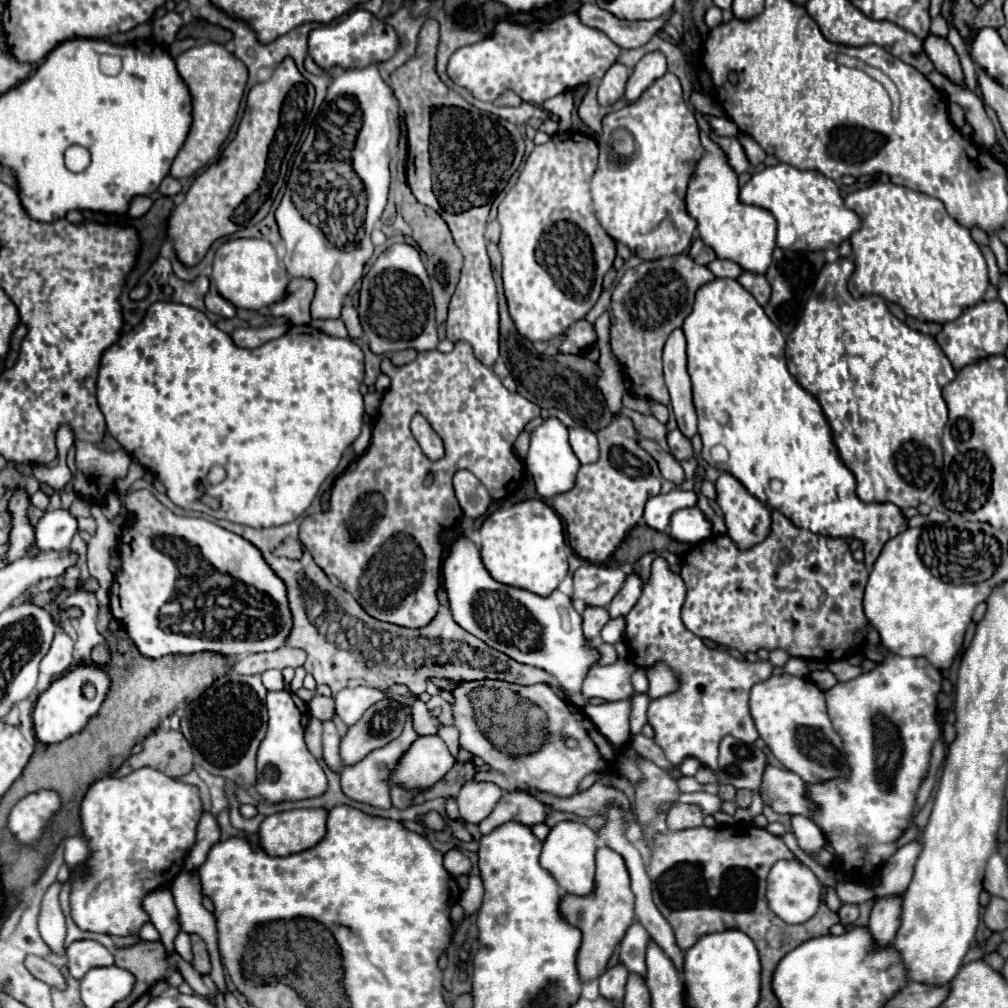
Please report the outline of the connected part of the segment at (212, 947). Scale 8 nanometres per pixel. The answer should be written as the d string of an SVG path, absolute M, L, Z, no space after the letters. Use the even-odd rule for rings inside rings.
M180 873L174 879L172 885L172 895L176 901L176 909L178 909L178 921L180 921L180 929L188 931L188 933L196 933L204 939L210 959L212 959L212 971L210 977L216 983L220 993L228 993L226 983L224 983L224 967L220 963L220 953L218 953L218 945L216 945L216 937L218 937L218 929L216 929L216 919L210 911L206 911L202 907L202 893L200 893L200 885L194 873Z

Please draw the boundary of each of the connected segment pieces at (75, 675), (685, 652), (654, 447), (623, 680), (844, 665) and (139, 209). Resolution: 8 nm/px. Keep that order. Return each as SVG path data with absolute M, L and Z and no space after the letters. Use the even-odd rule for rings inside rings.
M80 665L72 671L68 671L64 677L56 679L36 701L36 707L34 707L34 729L36 729L36 737L42 741L42 743L58 743L58 741L64 741L66 737L78 733L94 715L96 711L100 709L106 693L108 693L108 675L94 667L94 665ZM84 683L92 683L96 685L96 703L90 703L84 693L82 693L82 685Z
M658 555L650 567L650 579L642 587L642 595L626 617L624 641L630 643L632 661L648 669L656 663L666 663L678 677L680 687L656 701L650 701L648 723L656 731L656 745L664 751L672 765L680 765L686 757L696 757L704 767L718 771L718 749L726 735L744 743L758 739L756 725L750 715L748 699L756 683L772 677L770 661L744 663L728 651L710 649L700 637L688 631L680 619L680 609L686 597L686 585L680 573L670 569L664 555Z
M640 439L640 445L644 445L644 449L648 449L648 453L652 453L652 457L658 461L664 479L672 481L674 485L682 485L682 483L686 481L684 469L682 469L682 465L672 457L672 453L660 449L658 443L648 441L648 439Z
M618 659L614 665L593 665L582 683L582 694L608 702L624 701L634 695L630 675L636 669L632 661Z
M844 659L830 663L828 669L836 675L838 681L850 681L850 679L854 679L854 677L858 677L858 675L864 673L864 669L862 669L860 665L850 665L850 663L844 661Z
M136 197L136 201L132 201L132 205L130 205L130 209L128 209L128 217L130 217L130 219L138 219L138 217L142 217L150 207L152 207L152 199L150 199L150 197Z

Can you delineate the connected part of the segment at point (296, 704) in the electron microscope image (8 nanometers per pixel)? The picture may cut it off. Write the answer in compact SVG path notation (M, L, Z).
M272 691L266 697L268 705L268 731L258 749L258 793L268 803L302 801L318 797L326 791L328 781L318 759L308 751L304 740L305 728L310 720L308 704L290 691Z

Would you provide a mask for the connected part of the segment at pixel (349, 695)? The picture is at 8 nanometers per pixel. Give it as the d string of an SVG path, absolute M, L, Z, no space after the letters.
M356 687L356 689L342 689L336 695L336 713L346 725L354 725L362 715L364 709L370 707L370 703L388 699L382 691L370 689L370 687Z

